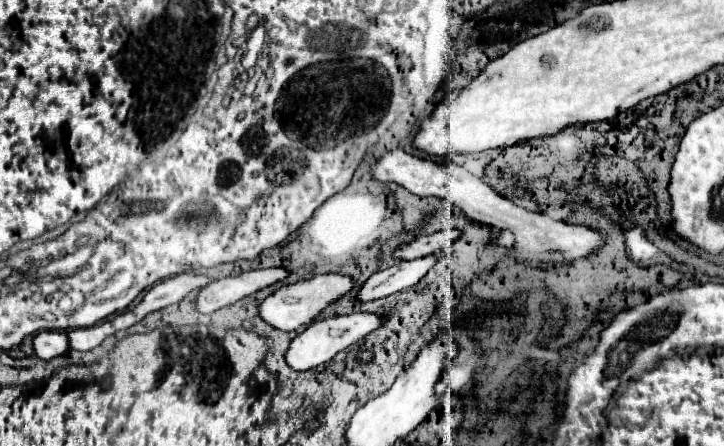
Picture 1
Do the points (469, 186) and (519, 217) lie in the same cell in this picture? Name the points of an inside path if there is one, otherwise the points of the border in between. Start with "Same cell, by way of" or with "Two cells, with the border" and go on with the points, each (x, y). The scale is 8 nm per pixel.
Same cell, by way of (494, 203)

